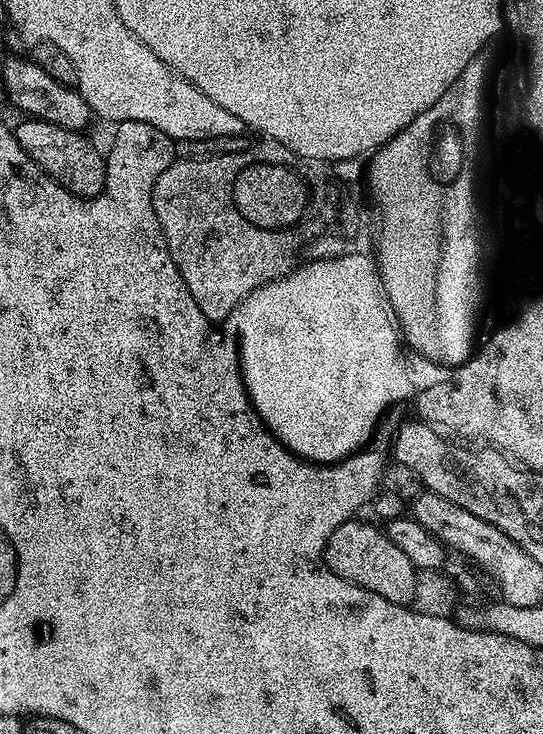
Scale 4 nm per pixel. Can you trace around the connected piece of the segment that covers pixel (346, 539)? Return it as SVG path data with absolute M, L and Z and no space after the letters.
M360 518L346 521L334 530L334 534L330 534L324 547L324 566L338 578L370 590L395 604L408 606L414 598L418 569L402 550L390 542L385 531L380 529L379 532L374 525L363 524Z

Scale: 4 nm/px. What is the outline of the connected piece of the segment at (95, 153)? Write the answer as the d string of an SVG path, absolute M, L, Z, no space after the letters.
M24 118L21 121L14 128L18 146L26 150L37 168L45 172L55 184L62 185L77 198L95 198L103 193L104 186L108 183L106 156L84 137L83 131L63 128L45 120Z

